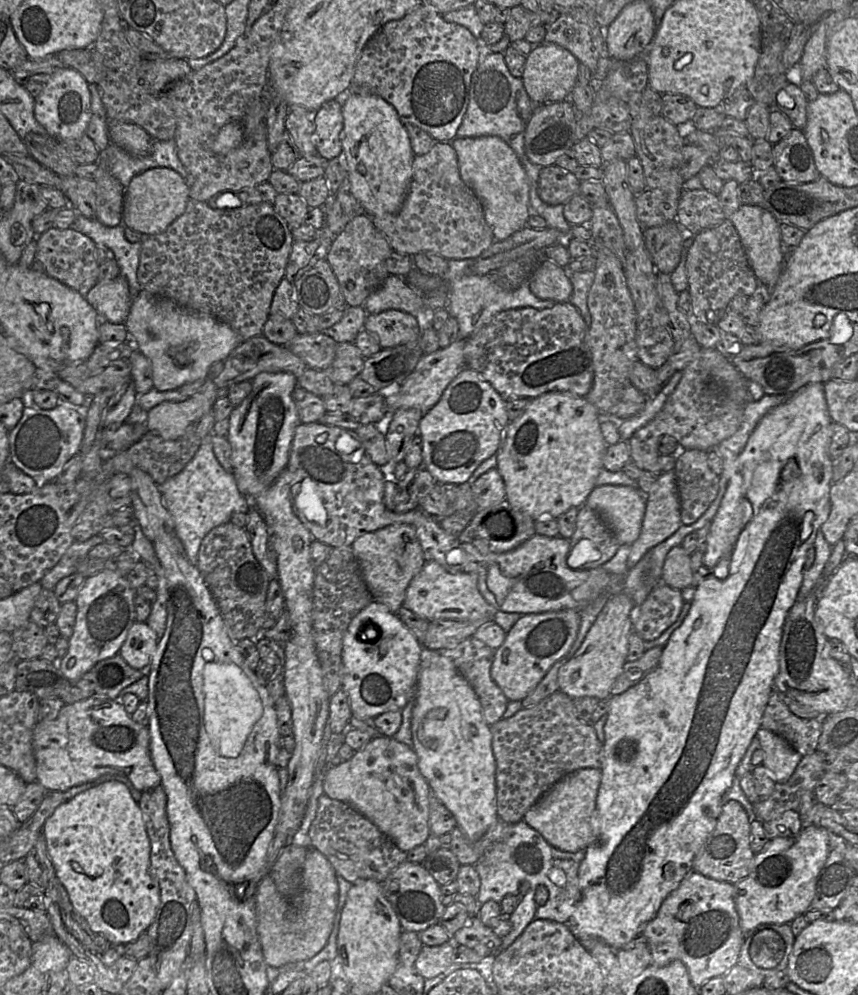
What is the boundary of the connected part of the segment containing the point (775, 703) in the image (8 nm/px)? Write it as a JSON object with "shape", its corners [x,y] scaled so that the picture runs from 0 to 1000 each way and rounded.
{"shape":[[[901,693],[888,721],[887,731],[914,742],[936,761],[952,754],[958,723],[928,720],[909,702],[909,696]]]}

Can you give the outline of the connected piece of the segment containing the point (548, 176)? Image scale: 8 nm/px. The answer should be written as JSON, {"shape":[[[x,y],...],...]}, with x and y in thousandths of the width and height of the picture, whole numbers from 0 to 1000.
{"shape":[[[641,166],[629,171],[626,193],[636,205],[656,206],[675,194],[676,183],[669,174],[648,166]]]}

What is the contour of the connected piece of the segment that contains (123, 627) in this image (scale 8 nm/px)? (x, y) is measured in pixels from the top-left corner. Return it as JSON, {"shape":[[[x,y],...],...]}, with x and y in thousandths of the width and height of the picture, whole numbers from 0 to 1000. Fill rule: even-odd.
{"shape":[[[120,573],[99,582],[86,604],[90,617],[79,654],[66,664],[70,675],[78,683],[93,682],[113,665],[139,656],[150,632],[159,624],[157,593],[147,580],[129,573]]]}

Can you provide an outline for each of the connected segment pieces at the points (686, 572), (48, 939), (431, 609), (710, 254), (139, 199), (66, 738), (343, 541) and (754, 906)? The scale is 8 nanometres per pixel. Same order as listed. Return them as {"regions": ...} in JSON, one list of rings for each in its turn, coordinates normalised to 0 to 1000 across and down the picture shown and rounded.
{"regions":[[[[795,548],[784,550],[776,559],[772,585],[788,593],[796,593],[807,588],[805,558]]],[[[65,939],[54,940],[37,949],[37,970],[49,978],[77,974],[84,960]]],[[[498,564],[490,575],[479,583],[469,609],[500,625],[507,623],[556,623],[579,614],[559,597],[556,586],[557,579],[555,576],[541,574],[524,576],[509,565]]],[[[848,220],[809,237],[801,255],[800,272],[805,315],[819,325],[836,328],[855,297],[866,295],[874,298],[883,289],[883,281],[873,265],[860,233]]],[[[181,168],[159,176],[146,190],[143,202],[145,228],[168,235],[190,233],[210,218],[221,200],[221,189],[209,174],[196,168]]],[[[103,702],[77,708],[63,724],[42,728],[37,748],[42,785],[55,795],[76,796],[124,778],[145,779],[163,796],[188,789],[175,759],[172,731],[154,724],[141,703]]],[[[373,424],[366,425],[355,425],[348,426],[343,434],[343,439],[340,442],[338,456],[337,456],[337,463],[334,470],[339,473],[343,477],[340,482],[340,502],[343,506],[343,510],[345,512],[345,518],[354,527],[354,529],[359,532],[364,540],[375,546],[379,546],[387,551],[389,550],[397,550],[397,549],[408,549],[410,548],[420,539],[424,538],[425,536],[436,535],[438,533],[445,532],[450,529],[458,528],[458,527],[473,527],[480,528],[485,521],[495,517],[490,512],[484,512],[473,516],[460,516],[455,514],[450,511],[448,507],[448,487],[449,487],[449,476],[446,471],[439,468],[434,461],[428,456],[418,438],[415,434],[406,431],[401,431],[397,429],[389,429],[389,428],[381,428],[376,427]]],[[[937,830],[927,841],[904,841],[880,858],[871,881],[857,888],[857,910],[864,935],[871,939],[888,929],[921,929],[929,921],[937,920],[950,901],[953,879],[967,857],[967,836],[957,830]]]]}

